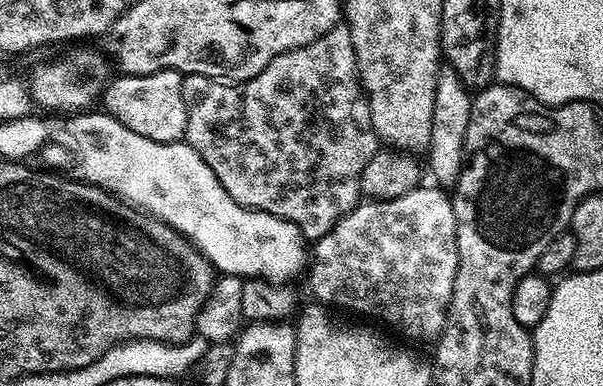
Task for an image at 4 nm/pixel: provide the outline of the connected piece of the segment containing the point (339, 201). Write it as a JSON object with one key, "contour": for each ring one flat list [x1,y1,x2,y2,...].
{"contour":[[339,23,327,35,271,59,259,75,244,84,187,73,182,76,181,86,187,107,184,140,215,171,223,191,235,203,287,219,315,243,362,200,359,179,371,155,377,153,379,142,371,123,369,98,357,75,348,25]]}

